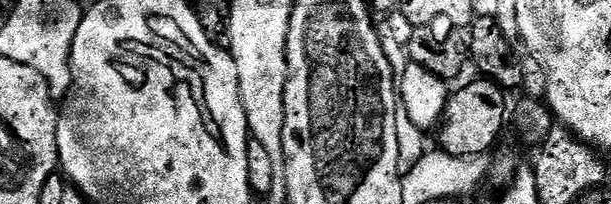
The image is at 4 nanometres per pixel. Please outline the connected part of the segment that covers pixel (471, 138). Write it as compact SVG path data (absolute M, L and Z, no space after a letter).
M478 80L469 82L464 89L459 89L456 93L454 90L448 96L447 105L443 108L442 118L437 126L437 134L439 133L437 145L440 150L449 155L463 157L490 154L496 148L495 140L498 139L503 124L506 121L508 124L508 94L496 81Z

